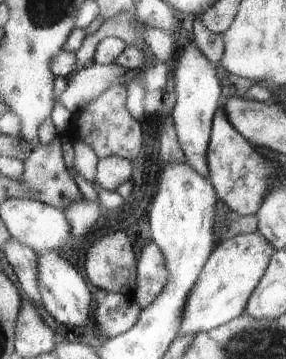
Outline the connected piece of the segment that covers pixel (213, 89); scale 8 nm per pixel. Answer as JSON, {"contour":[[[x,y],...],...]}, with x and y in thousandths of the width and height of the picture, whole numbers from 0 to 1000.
{"contour":[[[664,95],[661,109],[629,128],[626,159],[608,181],[619,284],[601,315],[615,334],[615,357],[622,357],[664,462],[678,462],[678,474],[692,474],[713,496],[727,499],[734,499],[727,429],[745,384],[752,323],[766,295],[783,284],[776,234],[769,234],[755,187],[759,181],[706,148],[678,95]]]}

